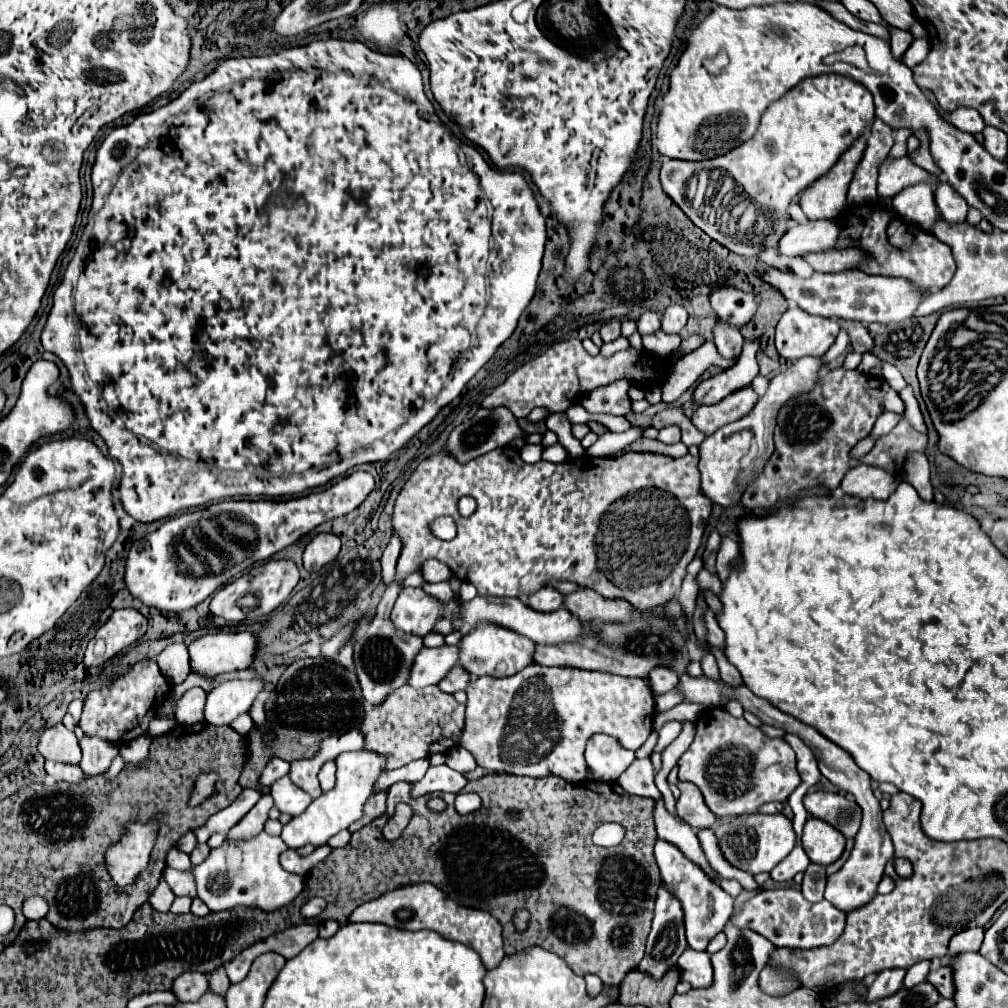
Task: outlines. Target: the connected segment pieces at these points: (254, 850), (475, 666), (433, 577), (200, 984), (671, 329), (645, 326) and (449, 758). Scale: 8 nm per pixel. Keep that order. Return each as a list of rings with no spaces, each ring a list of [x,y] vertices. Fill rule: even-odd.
[[[266,831],[248,839],[232,841],[226,839],[220,847],[210,849],[210,855],[204,863],[194,867],[194,877],[198,885],[198,897],[208,905],[210,911],[224,911],[228,907],[252,905],[262,911],[274,911],[288,905],[300,891],[302,879],[282,869],[278,857],[288,847],[280,837],[272,837]]]
[[[476,623],[468,633],[462,635],[458,643],[458,651],[460,651],[460,665],[472,677],[490,675],[500,679],[500,677],[510,677],[516,671],[524,669],[528,663],[532,663],[534,643],[524,635],[508,631],[506,627],[500,627],[494,623]]]
[[[428,559],[428,561],[422,565],[422,575],[424,575],[424,579],[426,579],[428,583],[438,583],[438,581],[450,579],[450,577],[452,577],[452,571],[450,571],[444,563],[440,563],[440,561],[436,561],[436,559]]]
[[[182,973],[176,977],[172,993],[178,1001],[198,1001],[208,991],[208,977],[204,973]]]
[[[674,303],[670,305],[664,315],[662,315],[662,331],[668,331],[668,333],[680,333],[682,327],[686,325],[686,319],[688,319],[688,313],[682,305]]]
[[[644,311],[636,319],[636,325],[638,325],[638,333],[640,335],[648,335],[652,331],[658,331],[660,329],[660,315],[656,311]]]
[[[456,747],[456,751],[450,751],[446,755],[446,765],[450,769],[454,769],[454,771],[466,773],[466,771],[474,771],[476,769],[476,759],[464,747]]]

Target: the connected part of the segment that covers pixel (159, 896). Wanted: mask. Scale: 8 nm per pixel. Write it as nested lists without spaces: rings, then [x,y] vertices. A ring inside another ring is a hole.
[[[164,875],[160,877],[160,885],[152,891],[152,895],[148,897],[148,903],[152,905],[152,907],[156,907],[156,911],[168,911],[168,907],[172,905],[172,899],[174,899],[176,895],[172,893],[172,889],[166,885],[166,881],[164,881]]]

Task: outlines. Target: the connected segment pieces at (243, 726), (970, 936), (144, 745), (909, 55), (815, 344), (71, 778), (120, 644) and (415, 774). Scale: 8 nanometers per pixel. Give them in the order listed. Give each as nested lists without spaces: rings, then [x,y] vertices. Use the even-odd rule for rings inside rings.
[[[248,713],[240,715],[237,719],[235,719],[230,726],[236,730],[241,735],[248,734],[248,731],[250,731],[251,727],[253,726],[253,721],[248,715]]]
[[[972,927],[956,933],[950,939],[950,953],[956,955],[960,951],[978,951],[984,939],[984,927]]]
[[[150,735],[136,737],[136,739],[132,739],[120,747],[120,755],[124,757],[126,763],[138,763],[140,759],[144,759],[144,755],[148,755],[150,741],[152,741]]]
[[[914,39],[910,49],[904,53],[904,63],[910,65],[910,69],[912,69],[916,63],[920,63],[928,55],[928,51],[930,51],[928,39]]]
[[[798,307],[788,309],[776,325],[776,349],[780,357],[796,361],[806,355],[824,355],[840,331],[838,321],[814,317]]]
[[[46,761],[46,773],[54,777],[56,781],[68,781],[68,783],[78,783],[86,775],[80,771],[78,765],[70,763],[58,763],[58,761]]]
[[[118,609],[110,615],[110,619],[96,631],[96,637],[88,643],[86,655],[84,655],[84,665],[102,665],[132,643],[136,643],[144,633],[146,633],[148,619],[136,611],[136,609]],[[102,639],[104,641],[104,653],[96,655],[94,653],[94,643]]]
[[[420,759],[410,762],[404,767],[383,772],[378,779],[378,783],[374,785],[374,793],[382,793],[386,787],[394,785],[399,781],[414,782],[424,777],[426,771],[430,767],[429,759]]]

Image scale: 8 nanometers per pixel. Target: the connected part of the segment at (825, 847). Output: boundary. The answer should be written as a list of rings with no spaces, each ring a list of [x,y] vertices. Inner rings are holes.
[[[810,817],[804,825],[802,847],[812,863],[826,867],[842,855],[846,847],[846,837],[840,831],[836,831],[832,825]]]

